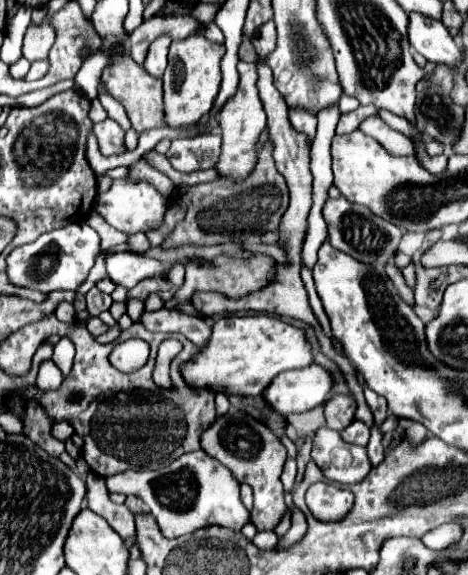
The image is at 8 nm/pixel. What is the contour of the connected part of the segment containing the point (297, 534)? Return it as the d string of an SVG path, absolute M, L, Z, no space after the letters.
M294 508L294 512L292 512L292 526L290 526L290 530L280 538L278 550L286 550L286 548L290 548L292 544L300 542L300 540L304 538L304 534L306 534L306 518L304 518L304 514L302 514L298 508Z

